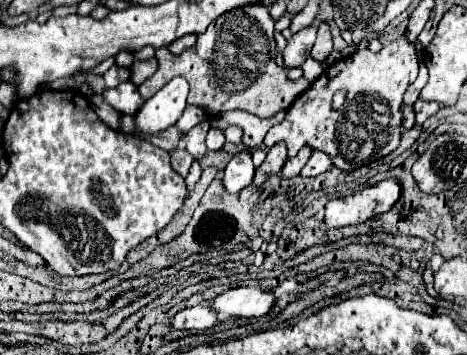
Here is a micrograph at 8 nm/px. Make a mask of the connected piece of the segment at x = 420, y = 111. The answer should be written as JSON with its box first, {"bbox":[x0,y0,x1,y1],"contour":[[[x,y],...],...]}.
{"bbox":[413,101,439,125],"contour":[[[417,101],[415,105],[413,105],[413,109],[415,109],[415,125],[421,125],[425,119],[429,119],[431,115],[435,115],[437,111],[439,111],[439,103],[429,103],[429,101]]]}

